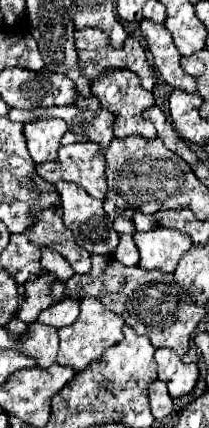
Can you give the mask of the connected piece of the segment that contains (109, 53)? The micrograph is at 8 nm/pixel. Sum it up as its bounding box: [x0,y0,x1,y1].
[73,28,155,90]

